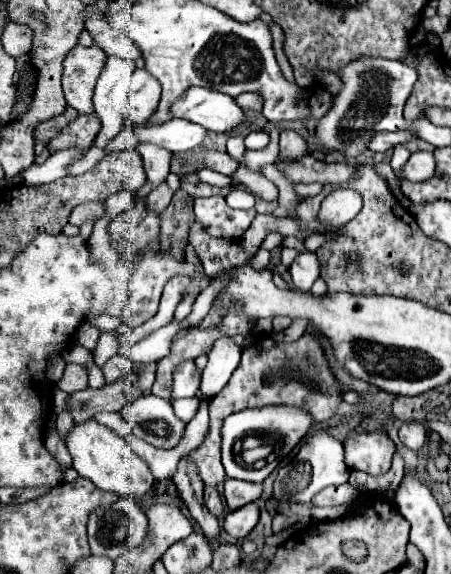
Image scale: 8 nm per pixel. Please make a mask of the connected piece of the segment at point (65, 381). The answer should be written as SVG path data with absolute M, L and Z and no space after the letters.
M66 366L64 376L58 382L58 388L64 392L76 392L88 386L88 378L86 378L86 368L80 366Z

